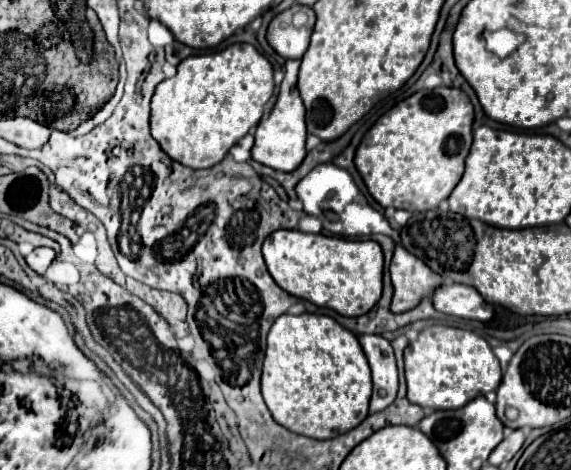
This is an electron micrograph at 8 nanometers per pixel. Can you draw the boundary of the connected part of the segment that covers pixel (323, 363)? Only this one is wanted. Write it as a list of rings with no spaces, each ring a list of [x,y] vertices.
[[[284,313],[268,333],[262,365],[262,397],[276,423],[312,439],[332,439],[368,415],[372,379],[356,335],[328,315]]]

